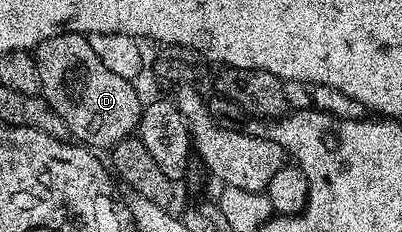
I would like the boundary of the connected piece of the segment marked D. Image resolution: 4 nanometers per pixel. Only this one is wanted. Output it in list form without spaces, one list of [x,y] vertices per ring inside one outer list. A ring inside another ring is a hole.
[[[57,34],[41,42],[33,56],[40,72],[41,97],[46,99],[56,116],[64,120],[81,145],[109,148],[137,131],[144,98],[138,95],[131,79],[116,76],[116,72],[100,64],[87,35]]]

